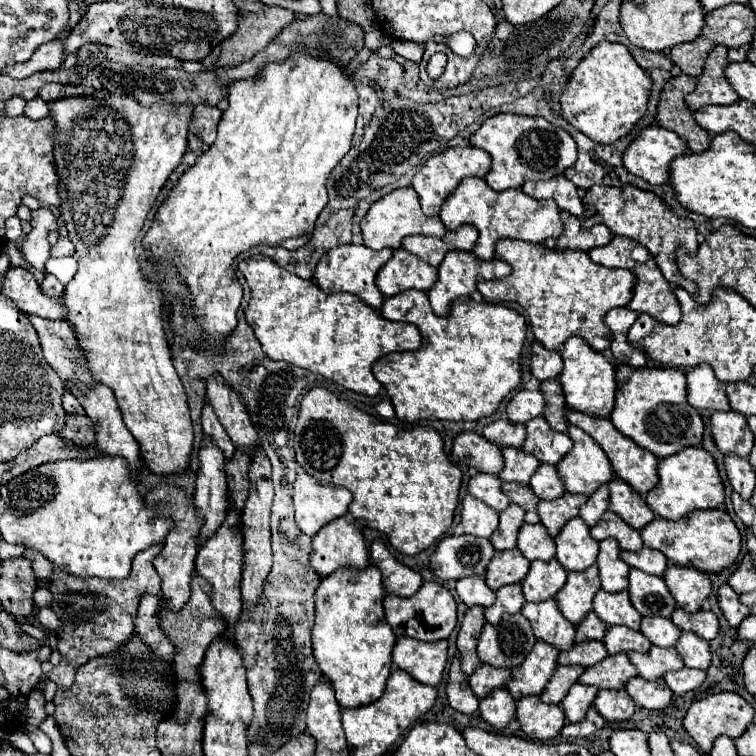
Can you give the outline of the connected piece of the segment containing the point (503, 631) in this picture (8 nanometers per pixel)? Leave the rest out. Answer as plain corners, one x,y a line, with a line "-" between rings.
518,612
518,614
504,614
500,624
484,624
480,640
478,640
478,656
482,662
492,664
496,668
514,668
524,662
528,652
532,652
536,644
536,638
532,636
532,626
528,620

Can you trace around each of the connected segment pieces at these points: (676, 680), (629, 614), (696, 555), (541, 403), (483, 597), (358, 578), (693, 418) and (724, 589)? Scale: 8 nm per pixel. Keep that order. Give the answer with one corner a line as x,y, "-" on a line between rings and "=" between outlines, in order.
682,668
678,672
668,672
668,676
664,676
664,680
676,696
682,696
690,690
696,690
706,680
706,672
696,670
696,668
=
604,590
598,592
598,596
594,598
594,612
608,624
622,624
628,626
632,630
640,628
642,616
640,612
636,612
636,608
632,608
628,590
616,592
616,594
608,594
=
696,510
676,522
656,518
644,530
640,530
640,534
644,546
660,550
670,562
680,566
694,566
704,572
722,572
730,568
742,548
740,530
726,510
=
520,390
508,402
506,412
508,412
510,422
526,424
528,420
532,420
536,416
542,416
544,408
546,408
546,400
540,390
=
484,576
460,578
456,582
456,588
458,588
458,596
462,598
462,602
466,606
484,606
484,608
488,608
496,598
494,590
488,588
=
370,564
362,570
356,568
338,568
330,576
326,576
316,590
316,624
312,630
312,648
314,658
322,670
322,674
332,682
336,690
336,700
342,708
356,708
378,700
384,694
386,680
392,672
392,648
396,642
396,634
388,628
384,620
384,586
380,570
=
624,364
616,370
616,406
610,414
612,424
628,438
632,438
640,448
650,450
658,458
672,456
688,446
700,446
704,436
702,416
686,400
686,374
676,368
628,368
=
728,584
720,586
718,600
720,600
720,608
722,608
724,616
728,618
730,626
734,626
734,628
750,614
748,608
744,608
744,604
740,604
740,596
736,596
736,592
732,592
732,588
728,588

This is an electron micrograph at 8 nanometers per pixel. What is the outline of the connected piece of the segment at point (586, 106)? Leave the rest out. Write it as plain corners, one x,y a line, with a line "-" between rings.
600,42
576,66
562,98
562,116
594,142
614,144
626,136
646,114
652,92
652,78
644,72
622,44

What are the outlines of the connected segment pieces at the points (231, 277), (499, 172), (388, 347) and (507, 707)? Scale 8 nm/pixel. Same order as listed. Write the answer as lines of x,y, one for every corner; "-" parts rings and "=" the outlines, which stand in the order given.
304,44
288,60
268,62
254,78
232,80
228,100
230,106
220,118
216,142
180,176
142,240
156,260
172,260
180,266
180,276
194,296
196,320
216,346
224,344
224,338
236,328
236,312
242,302
242,290
236,290
234,258
260,244
296,250
312,238
314,222
328,204
328,176
348,154
358,116
358,92
344,64
312,56
=
496,114
470,136
470,144
492,156
492,168
486,174
486,182
494,190
520,188
526,180
548,180
560,176
576,162
576,142
572,136
548,120
534,116
=
268,256
246,260
240,266
240,270
252,290
252,300
250,300
248,308
244,310
246,322
252,326
256,338
262,344
262,350
272,360
290,362
294,366
322,374
324,378
330,378
348,390
354,390
354,392
366,394
366,396
376,396
380,392
382,384
372,376
372,364
384,354
390,354
396,350
416,350
422,344
420,330
414,324
390,322
390,320
382,318
378,310
370,308
354,294
348,294
348,292
326,294
312,280
304,280
300,276
296,278
292,272
280,268
=
506,688
492,690
480,700
480,716
494,728
504,728
516,714
516,702

